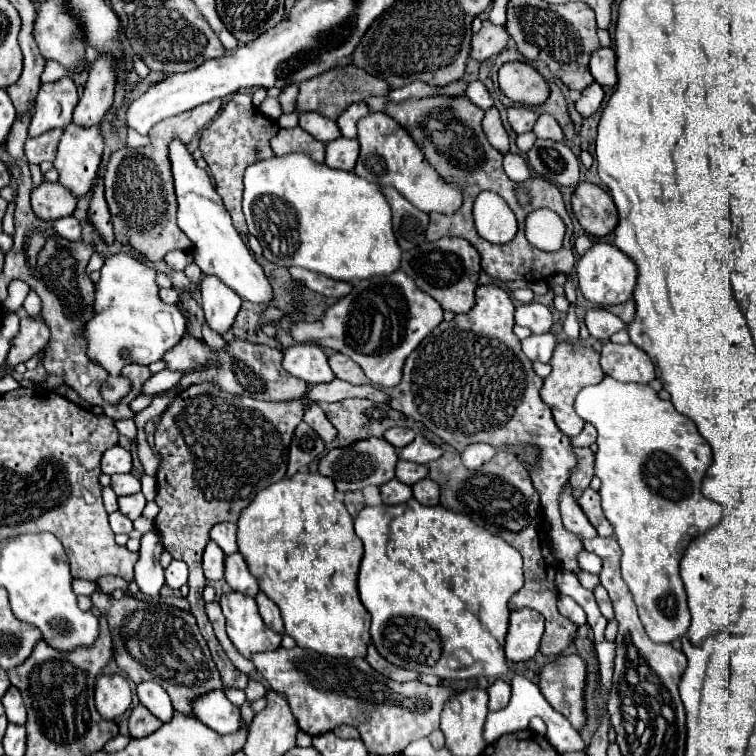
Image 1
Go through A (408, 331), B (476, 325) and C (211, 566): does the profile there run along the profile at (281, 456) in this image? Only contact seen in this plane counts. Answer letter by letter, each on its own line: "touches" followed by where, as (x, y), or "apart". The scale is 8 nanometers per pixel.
A: touches (376, 386)
B: touches (386, 395)
C: touches (202, 561)

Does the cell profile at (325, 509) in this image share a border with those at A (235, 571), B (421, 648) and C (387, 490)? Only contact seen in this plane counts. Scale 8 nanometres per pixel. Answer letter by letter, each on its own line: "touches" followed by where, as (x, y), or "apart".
A: touches (249, 570)
B: touches (357, 579)
C: apart

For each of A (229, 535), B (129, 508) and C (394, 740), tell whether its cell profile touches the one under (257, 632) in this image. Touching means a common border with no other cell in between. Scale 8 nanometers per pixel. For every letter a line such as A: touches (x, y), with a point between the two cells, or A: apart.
A: apart
B: apart
C: touches (264, 651)

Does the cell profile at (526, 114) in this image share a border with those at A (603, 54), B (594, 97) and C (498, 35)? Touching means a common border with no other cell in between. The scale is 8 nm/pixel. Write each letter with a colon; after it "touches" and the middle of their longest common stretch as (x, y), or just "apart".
A: apart
B: apart
C: apart

